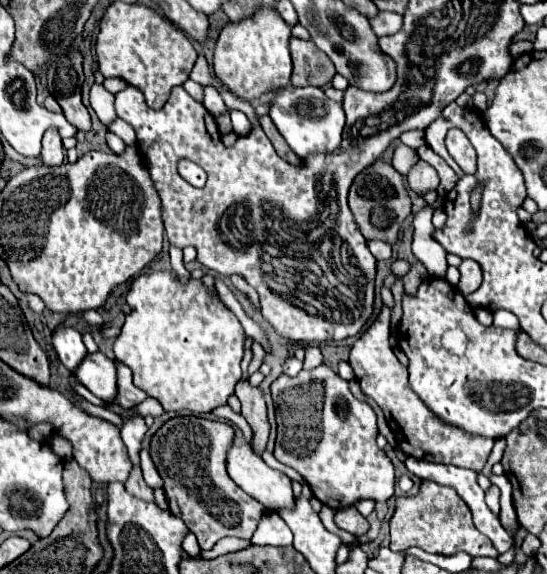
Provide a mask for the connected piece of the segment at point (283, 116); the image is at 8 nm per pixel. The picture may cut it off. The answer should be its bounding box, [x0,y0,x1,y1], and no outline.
[268,87,342,157]

